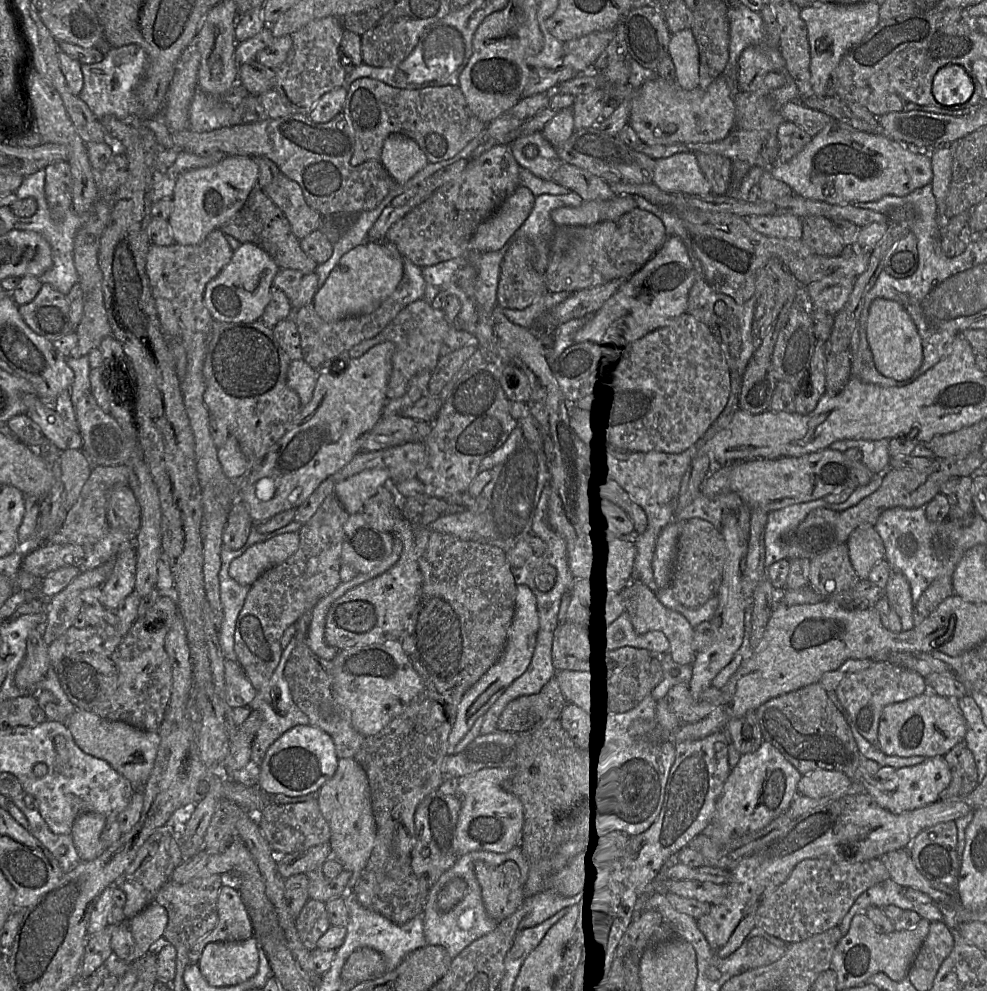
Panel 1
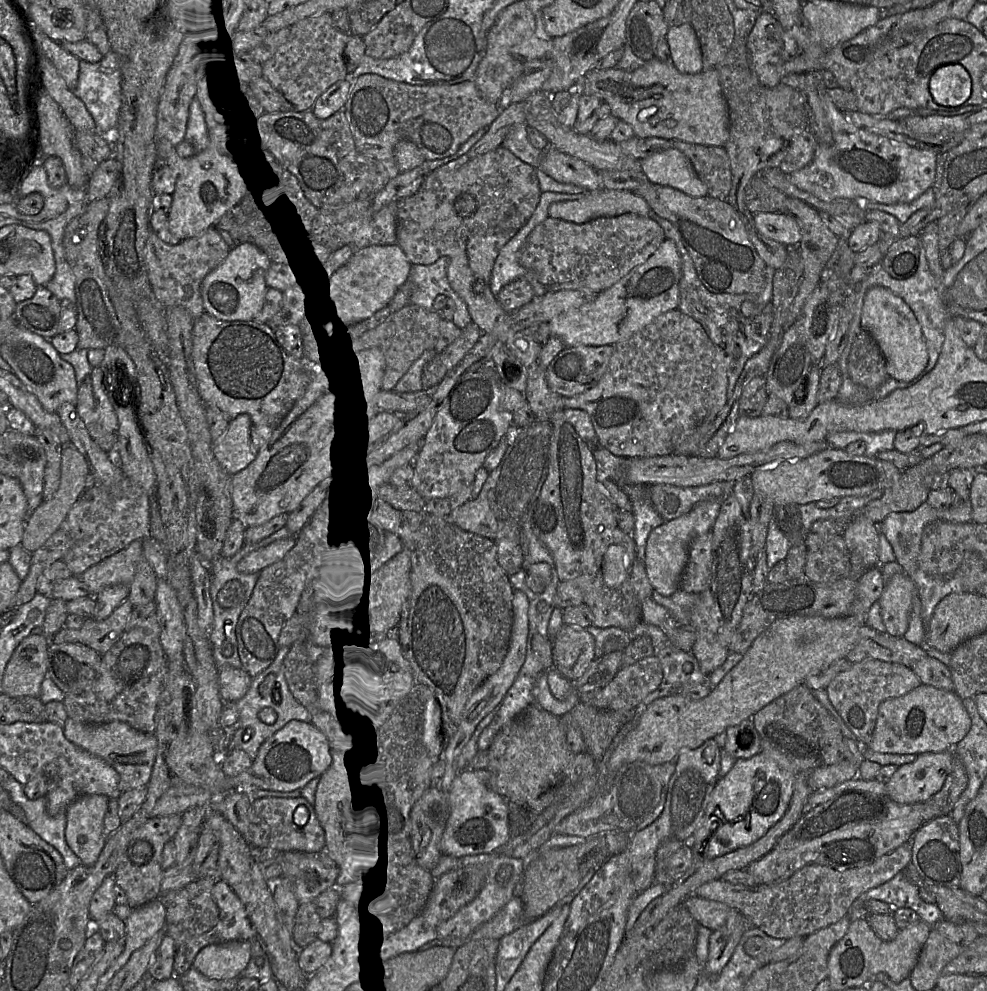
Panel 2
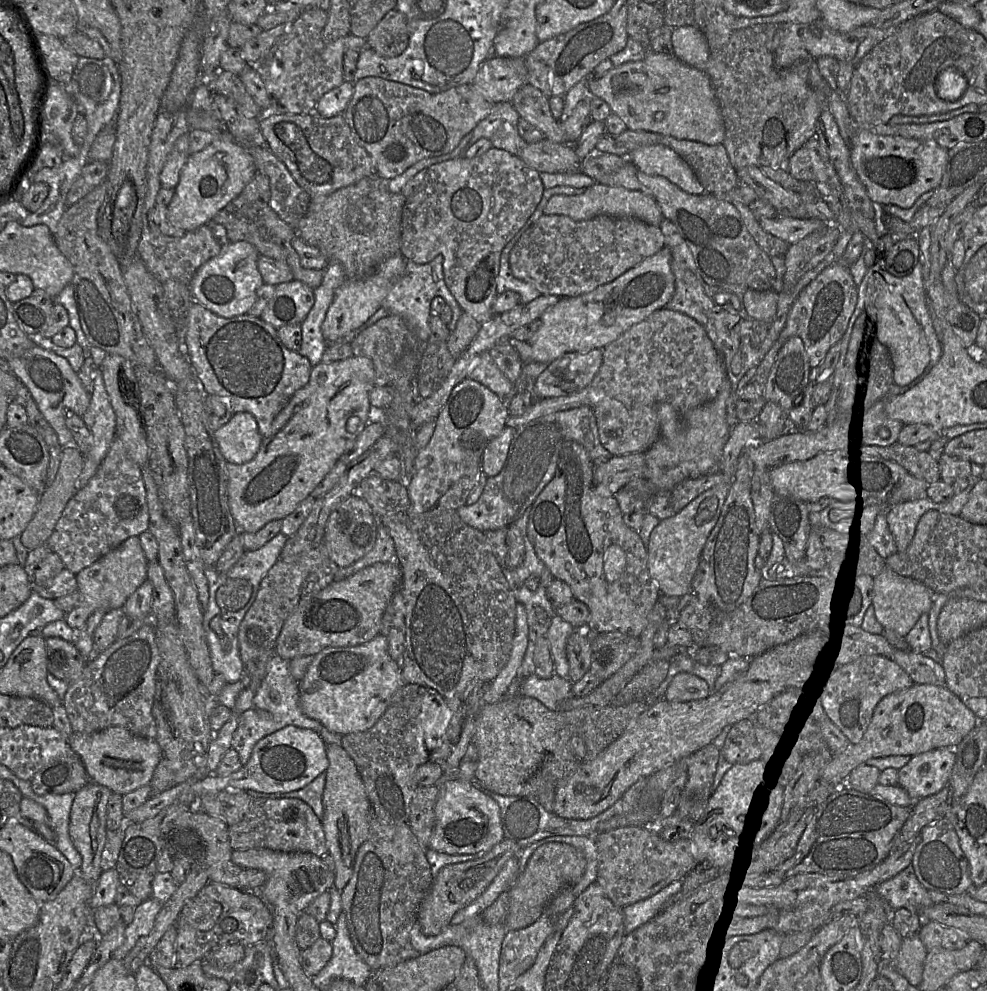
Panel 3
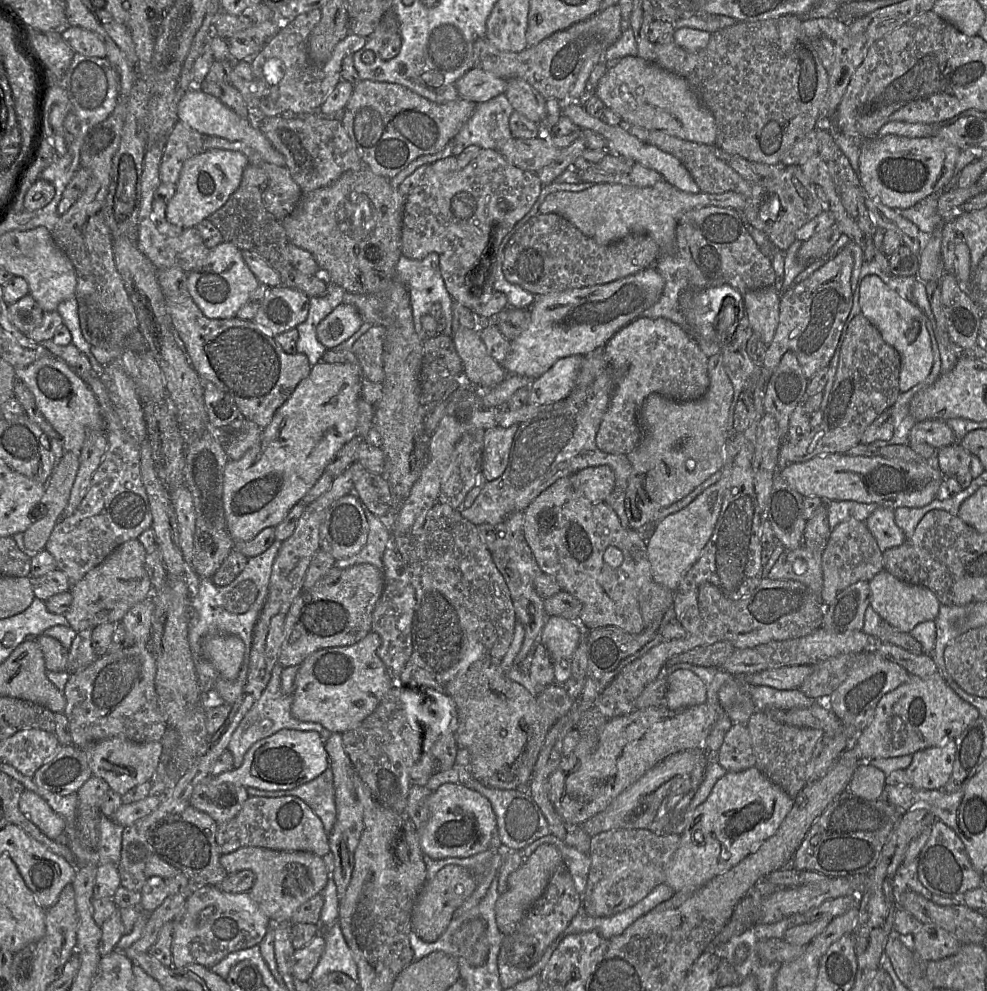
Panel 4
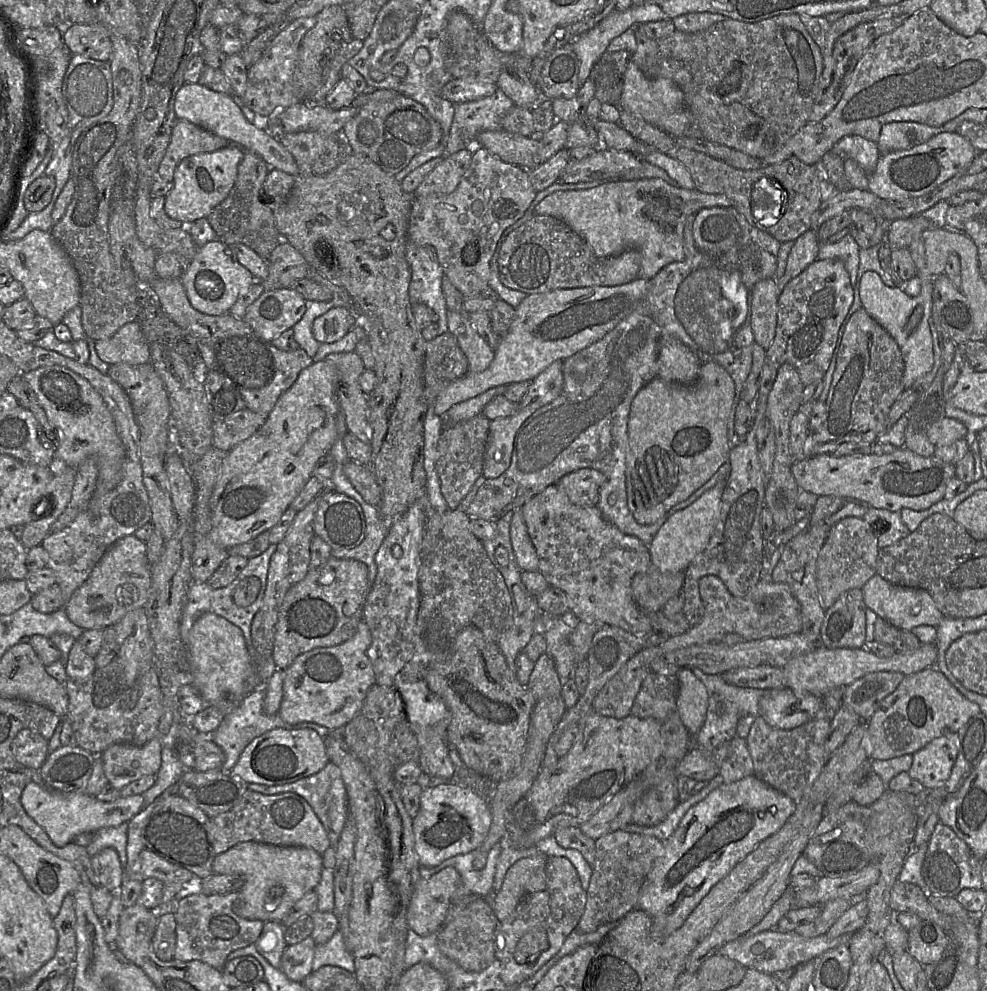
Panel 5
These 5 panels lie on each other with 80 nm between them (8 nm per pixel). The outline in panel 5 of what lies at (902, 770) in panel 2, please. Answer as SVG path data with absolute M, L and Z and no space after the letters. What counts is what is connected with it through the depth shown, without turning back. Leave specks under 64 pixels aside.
M958 732L935 738L913 754L913 763L908 774L919 781L926 791L933 790L950 777L958 750Z

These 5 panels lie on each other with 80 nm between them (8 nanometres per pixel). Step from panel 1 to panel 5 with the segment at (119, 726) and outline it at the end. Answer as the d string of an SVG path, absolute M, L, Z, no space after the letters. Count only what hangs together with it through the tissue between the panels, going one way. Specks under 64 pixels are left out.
M158 738L143 746L120 743L108 747L100 756L109 783L121 791L143 776L156 775L161 765L162 748Z

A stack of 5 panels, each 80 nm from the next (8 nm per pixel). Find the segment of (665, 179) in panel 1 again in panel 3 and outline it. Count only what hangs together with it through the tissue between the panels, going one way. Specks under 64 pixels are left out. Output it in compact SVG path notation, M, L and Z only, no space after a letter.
M667 146L641 147L630 152L626 158L642 172L662 176L686 193L703 195L706 192L689 164Z

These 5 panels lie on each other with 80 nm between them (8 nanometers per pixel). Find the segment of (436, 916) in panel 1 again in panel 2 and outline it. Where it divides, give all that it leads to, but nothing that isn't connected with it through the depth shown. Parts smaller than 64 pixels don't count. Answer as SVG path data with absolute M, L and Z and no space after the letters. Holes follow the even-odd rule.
M499 852L480 853L465 856L452 856L443 853L440 856L437 865L431 870L432 876L435 879L438 879L441 875L452 869L471 865L485 866L487 874L485 884L476 898L466 906L462 907L450 919L442 922L435 928L438 935L437 939L441 940L441 946L459 948L471 938L473 933L480 926L493 918L511 900L514 896L514 889L519 884L523 874L523 860L524 858L510 857ZM503 865L511 865L513 872L508 882L499 883L496 880L496 874Z

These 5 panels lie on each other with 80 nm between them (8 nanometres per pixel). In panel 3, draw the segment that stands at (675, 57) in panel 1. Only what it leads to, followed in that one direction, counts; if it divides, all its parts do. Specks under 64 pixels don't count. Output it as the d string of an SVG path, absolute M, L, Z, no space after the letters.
M677 27L671 35L673 55L682 63L703 71L710 51L704 34L696 27Z

